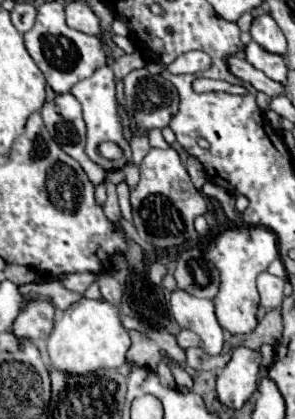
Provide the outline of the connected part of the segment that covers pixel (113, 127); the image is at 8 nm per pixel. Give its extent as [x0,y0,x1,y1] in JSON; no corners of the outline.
[71,66,131,172]

